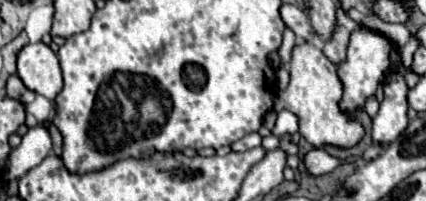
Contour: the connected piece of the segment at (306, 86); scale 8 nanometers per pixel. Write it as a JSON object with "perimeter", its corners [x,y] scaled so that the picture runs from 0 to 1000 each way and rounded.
{"perimeter":[[[704,214],[685,254],[681,303],[681,423],[657,453],[643,493],[643,552],[681,552],[700,582],[700,662],[737,731],[784,721],[798,741],[836,731],[854,682],[850,612],[831,582],[831,562],[798,542],[808,433],[793,383],[793,343],[770,284],[737,234],[732,214]]]}

